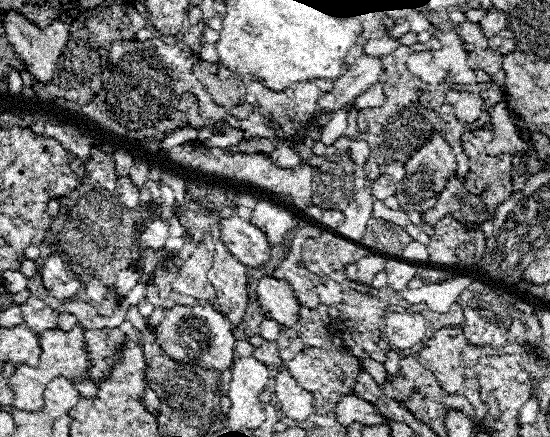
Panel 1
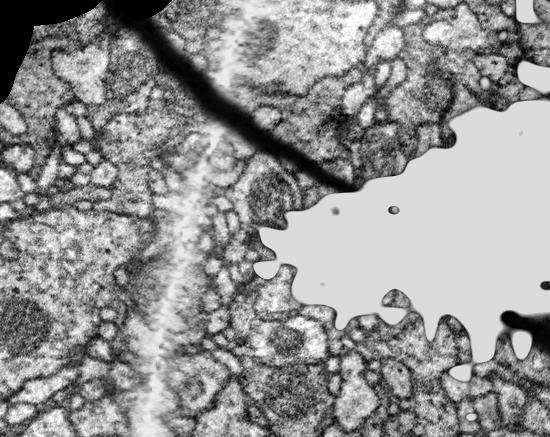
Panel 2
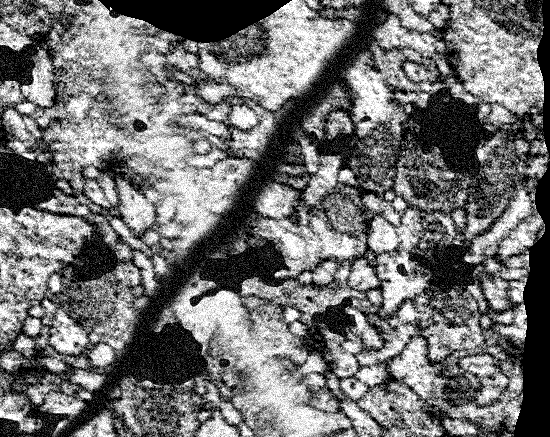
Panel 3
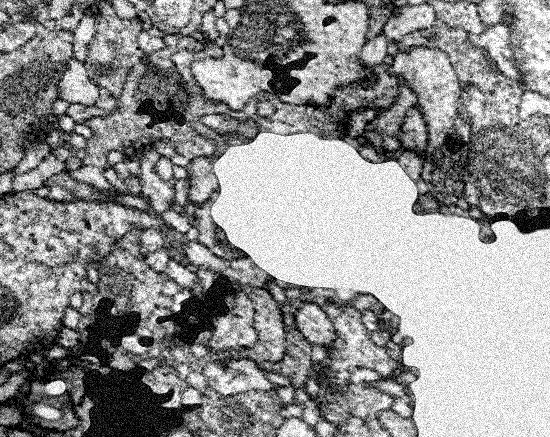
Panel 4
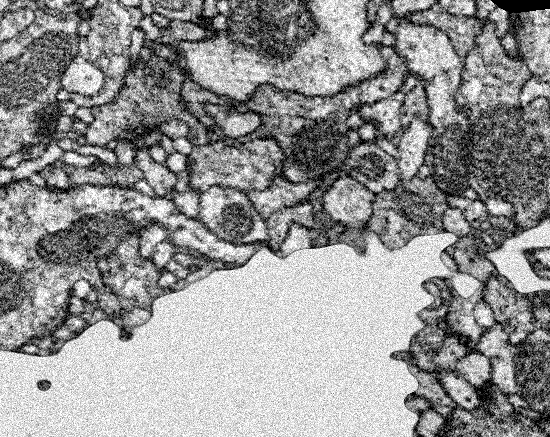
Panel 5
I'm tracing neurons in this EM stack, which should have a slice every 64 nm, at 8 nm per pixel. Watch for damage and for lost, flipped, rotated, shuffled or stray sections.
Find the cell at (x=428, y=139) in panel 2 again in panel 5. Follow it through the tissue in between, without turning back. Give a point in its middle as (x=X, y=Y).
(x=416, y=104)

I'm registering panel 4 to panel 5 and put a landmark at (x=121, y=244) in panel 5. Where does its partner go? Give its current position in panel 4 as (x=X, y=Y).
(x=118, y=259)

